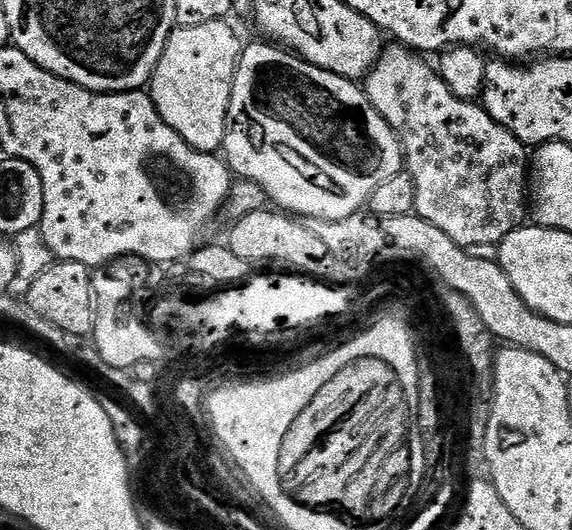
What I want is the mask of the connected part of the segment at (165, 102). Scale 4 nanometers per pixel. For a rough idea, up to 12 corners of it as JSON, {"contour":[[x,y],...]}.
{"contour":[[177,27],[152,71],[162,121],[196,151],[228,131],[242,42]]}

